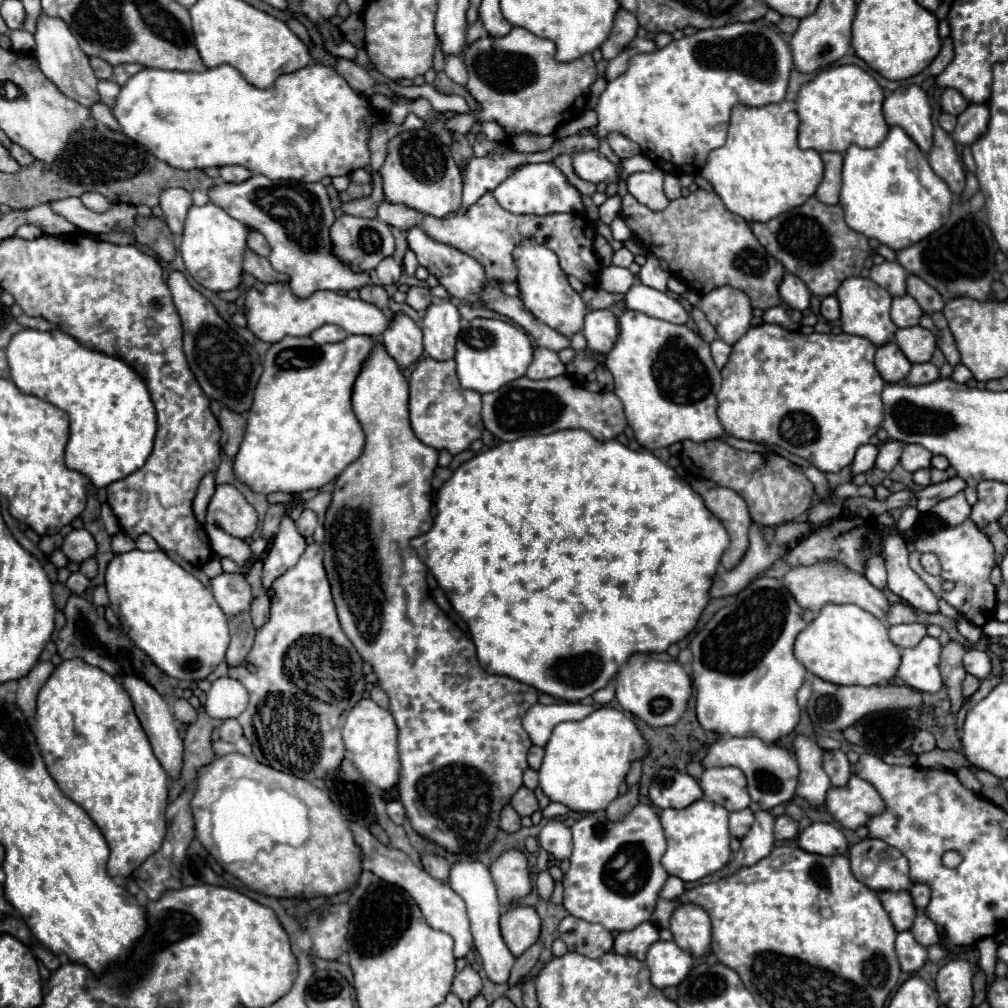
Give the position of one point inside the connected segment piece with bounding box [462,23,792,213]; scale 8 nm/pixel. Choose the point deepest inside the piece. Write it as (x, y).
(675, 103)

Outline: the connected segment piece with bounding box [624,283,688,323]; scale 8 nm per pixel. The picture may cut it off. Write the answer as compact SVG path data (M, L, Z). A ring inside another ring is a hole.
M642 283L632 285L628 293L624 295L626 309L634 309L640 313L646 313L650 317L658 317L670 323L686 323L688 313L680 305L678 299L670 299L666 293L656 291L652 287L646 287Z

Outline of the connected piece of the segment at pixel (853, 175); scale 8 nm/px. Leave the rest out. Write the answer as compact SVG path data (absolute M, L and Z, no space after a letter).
M892 127L882 145L874 149L862 149L858 145L852 145L844 153L840 205L844 209L844 219L850 229L866 235L868 239L878 239L882 245L894 251L900 251L918 243L920 239L926 239L928 235L932 235L932 231L938 231L948 221L952 193L948 185L932 171L928 157L916 147L916 143L912 143L912 139L900 127Z

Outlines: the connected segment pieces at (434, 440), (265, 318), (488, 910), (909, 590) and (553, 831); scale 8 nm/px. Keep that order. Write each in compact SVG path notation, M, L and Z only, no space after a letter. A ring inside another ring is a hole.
M424 357L416 363L416 369L410 377L410 425L422 443L438 451L444 449L450 455L466 451L472 441L482 437L484 425L480 409L480 393L460 389L454 361L440 363Z
M288 281L268 283L262 291L252 287L246 295L242 313L246 315L248 329L266 343L276 343L288 335L290 337L308 337L308 335L312 335L312 331L316 331L318 327L322 327L326 323L336 323L348 333L380 337L392 323L392 317L386 315L376 305L364 303L362 299L350 299L348 295L338 295L334 291L316 291L310 297L300 299L290 291Z
M462 861L462 863L454 863L450 867L450 887L464 899L466 909L468 909L468 917L470 917L470 925L472 925L472 935L474 935L474 947L476 951L480 951L482 957L482 965L486 975L494 981L494 983L506 983L512 971L512 965L516 961L516 957L510 953L510 949L506 947L502 935L500 935L500 927L498 927L498 917L500 917L500 901L496 895L496 885L490 877L488 867L484 867L478 861Z
M886 529L882 533L882 557L888 571L888 589L916 611L936 613L938 599L930 587L910 569L908 555L908 545L902 535L890 533L890 529Z
M562 821L546 823L540 831L538 841L540 841L540 847L558 861L570 859L572 855L572 833Z

